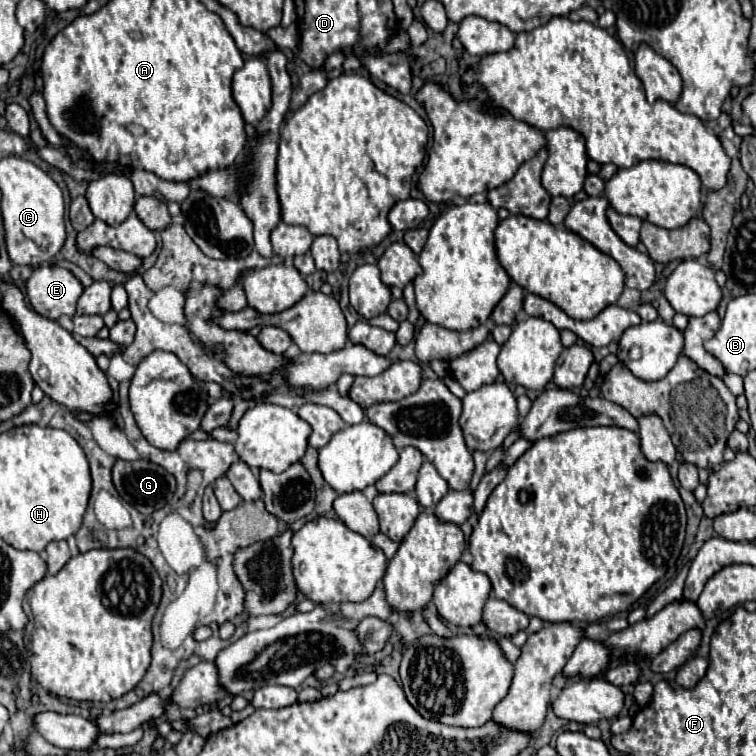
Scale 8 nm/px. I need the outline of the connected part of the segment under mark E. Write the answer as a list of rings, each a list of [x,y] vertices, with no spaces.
[[[40,265],[26,281],[30,305],[48,319],[60,315],[72,317],[76,313],[76,301],[82,295],[82,283],[64,267]]]

